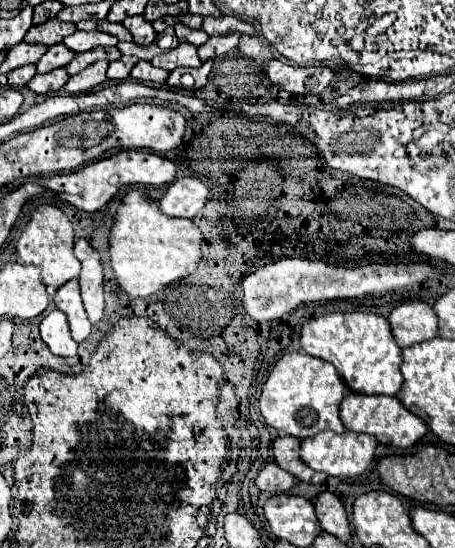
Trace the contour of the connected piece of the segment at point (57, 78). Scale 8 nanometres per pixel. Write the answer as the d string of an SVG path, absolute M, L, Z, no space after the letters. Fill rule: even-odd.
M60 67L46 75L34 75L34 79L26 87L34 91L36 95L50 95L50 93L60 91L66 85L66 81L68 81L68 73L64 67Z

